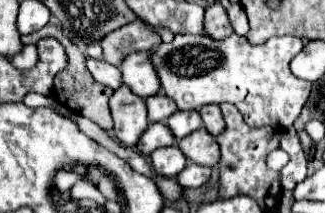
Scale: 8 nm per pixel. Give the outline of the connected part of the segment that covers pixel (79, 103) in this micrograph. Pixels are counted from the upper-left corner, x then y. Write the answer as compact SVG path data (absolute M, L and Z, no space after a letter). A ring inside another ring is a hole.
M49 23L49 25L45 25L43 29L39 29L39 31L31 33L31 35L25 35L21 41L23 41L23 43L37 43L37 41L43 39L43 37L55 37L55 39L65 47L67 57L69 57L67 69L61 71L61 73L57 75L57 79L55 79L55 87L53 87L55 99L59 99L59 101L61 101L65 107L69 107L71 111L77 111L79 115L91 119L93 123L97 123L97 125L103 127L105 131L111 131L111 129L113 129L113 119L111 119L107 101L109 101L113 89L111 89L111 87L105 87L105 85L101 85L101 83L97 83L97 81L93 79L93 75L89 73L89 69L87 69L87 65L85 65L85 55L81 53L81 49L79 49L77 45L71 43L71 39L67 39L67 37L63 35L63 31L61 31L59 27L55 27L55 25Z

